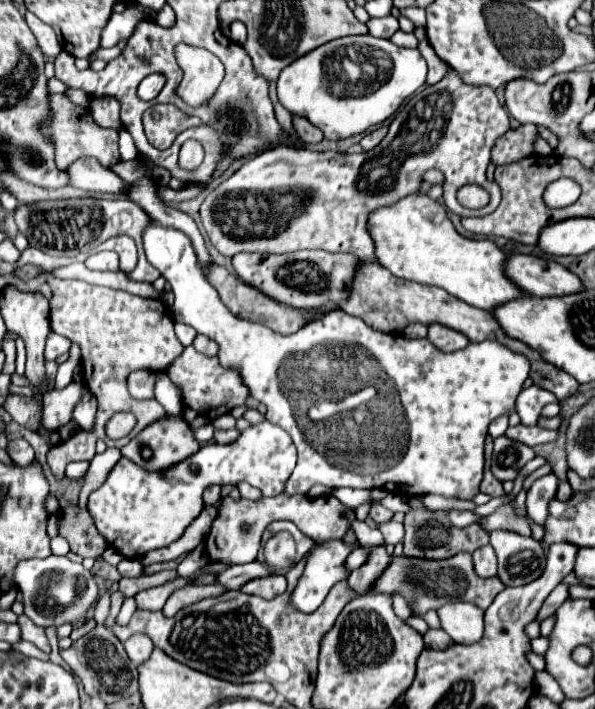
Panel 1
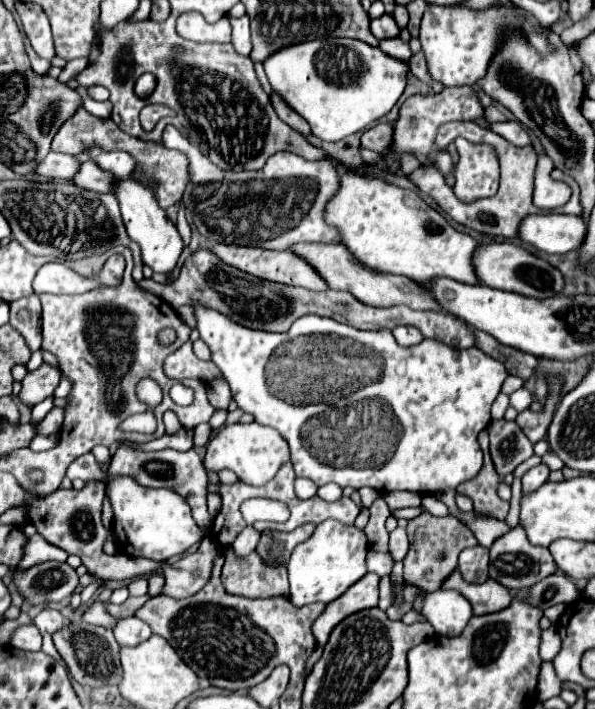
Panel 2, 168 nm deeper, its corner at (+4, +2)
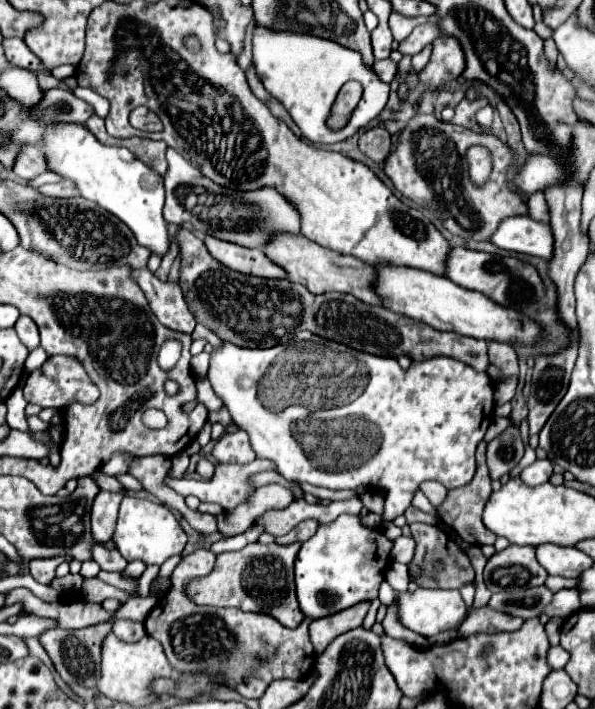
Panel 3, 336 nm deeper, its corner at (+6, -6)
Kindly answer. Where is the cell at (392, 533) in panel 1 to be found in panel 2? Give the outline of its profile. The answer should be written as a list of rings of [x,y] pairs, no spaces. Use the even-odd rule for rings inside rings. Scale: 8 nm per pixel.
[[[397,527],[389,533],[389,553],[395,561],[401,561],[409,551],[409,539],[403,527]]]

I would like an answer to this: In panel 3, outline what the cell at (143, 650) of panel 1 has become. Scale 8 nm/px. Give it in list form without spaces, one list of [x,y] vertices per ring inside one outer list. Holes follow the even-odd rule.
[[[127,619],[115,621],[113,633],[115,633],[121,641],[127,641],[127,643],[137,643],[139,639],[143,639],[143,637],[147,635],[147,633],[145,633],[143,623],[137,623],[137,621],[127,621]]]

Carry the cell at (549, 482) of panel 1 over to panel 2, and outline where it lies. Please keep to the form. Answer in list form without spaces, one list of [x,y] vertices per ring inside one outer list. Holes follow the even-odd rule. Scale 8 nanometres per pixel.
[[[539,463],[523,475],[523,491],[531,493],[531,491],[539,489],[547,479],[549,479],[549,467],[545,463]]]

